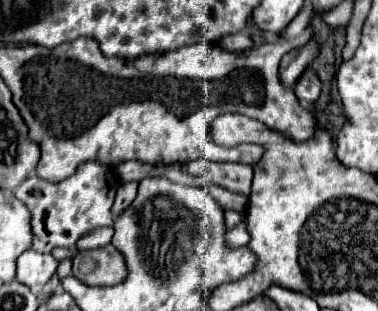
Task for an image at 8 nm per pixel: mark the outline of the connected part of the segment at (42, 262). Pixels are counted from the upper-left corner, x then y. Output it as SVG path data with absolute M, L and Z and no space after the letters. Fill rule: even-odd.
M32 249L24 251L18 257L18 271L16 271L16 281L36 287L36 285L46 285L58 269L58 261L52 255L46 253L36 253Z

